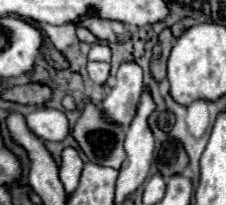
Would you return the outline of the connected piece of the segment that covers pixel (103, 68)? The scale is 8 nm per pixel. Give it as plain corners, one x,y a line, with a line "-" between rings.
88,62
88,74
96,84
104,84
110,76
110,64
108,62

